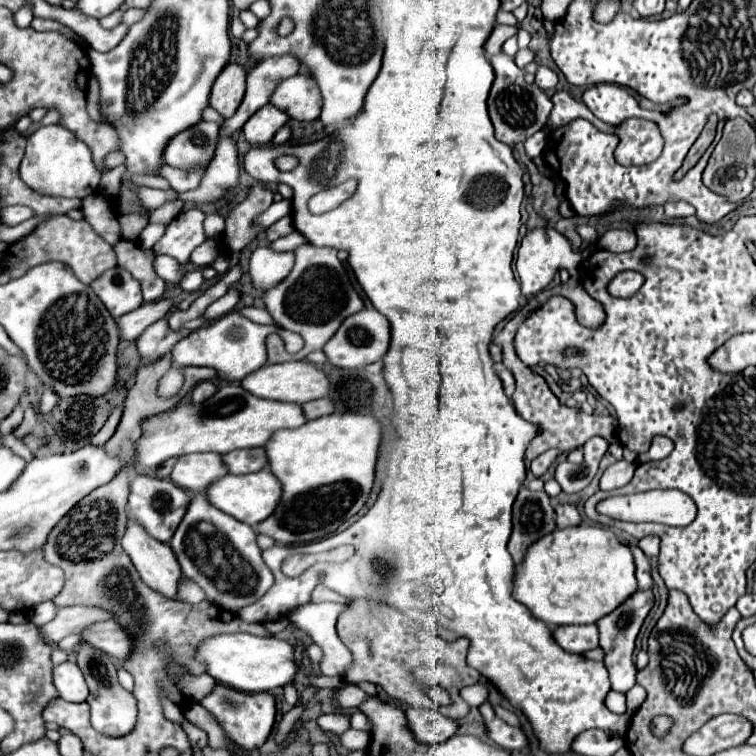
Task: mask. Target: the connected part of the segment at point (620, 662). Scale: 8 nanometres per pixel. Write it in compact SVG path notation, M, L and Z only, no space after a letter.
M637 591L637 595L633 595L633 599L629 599L629 603L623 603L623 607L617 607L617 611L613 611L613 615L605 615L605 619L597 621L599 633L601 633L601 647L605 651L605 665L609 671L609 679L615 691L619 693L627 693L637 681L637 667L633 663L633 649L635 649L635 639L639 635L639 629L647 617L647 613L653 607L653 593L651 591Z

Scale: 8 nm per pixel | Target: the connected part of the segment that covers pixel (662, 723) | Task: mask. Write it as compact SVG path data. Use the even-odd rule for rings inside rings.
M655 717L651 721L651 731L655 737L667 735L671 731L671 727L673 727L673 719L669 719L669 717Z

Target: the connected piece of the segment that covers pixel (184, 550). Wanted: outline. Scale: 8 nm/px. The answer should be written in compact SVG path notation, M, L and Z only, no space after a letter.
M205 493L191 497L185 519L179 523L171 539L171 549L177 555L183 575L197 581L205 591L207 601L223 609L239 611L241 607L261 599L261 595L265 595L265 591L273 585L273 573L261 559L255 531L213 507Z

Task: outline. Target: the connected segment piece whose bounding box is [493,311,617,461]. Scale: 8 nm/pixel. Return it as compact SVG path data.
M523 311L511 319L505 329L493 339L497 345L503 347L503 363L507 369L511 369L511 373L515 375L515 381L517 381L517 391L513 395L513 405L517 409L517 413L527 419L527 421L535 421L535 423L541 423L541 433L531 441L529 449L527 449L527 459L533 461L537 455L545 453L547 449L551 447L557 447L559 451L563 453L569 453L577 447L583 447L585 441L589 441L593 435L601 435L601 437L611 437L615 441L615 421L609 421L609 417L595 417L595 415L587 415L583 411L579 411L577 407L567 407L563 405L549 389L549 385L545 383L545 379L535 373L531 367L527 367L515 353L515 347L513 347L513 337L515 337L515 329L519 325L519 321L523 319Z

